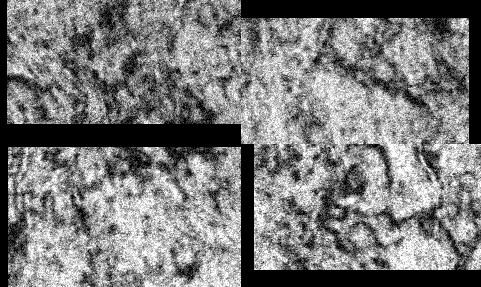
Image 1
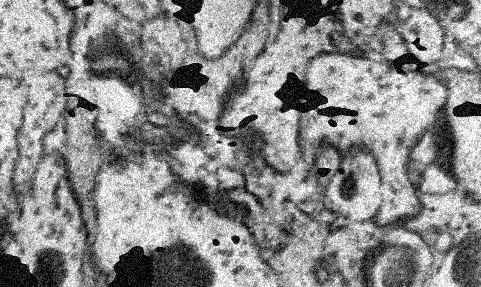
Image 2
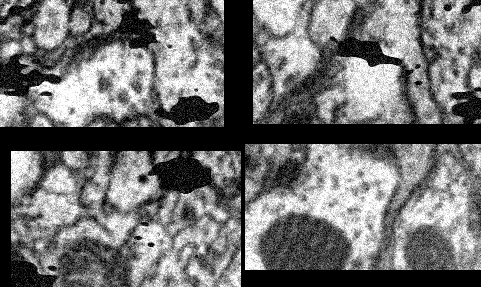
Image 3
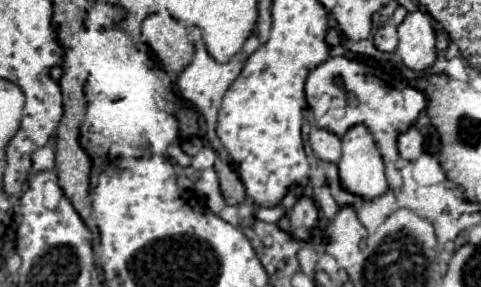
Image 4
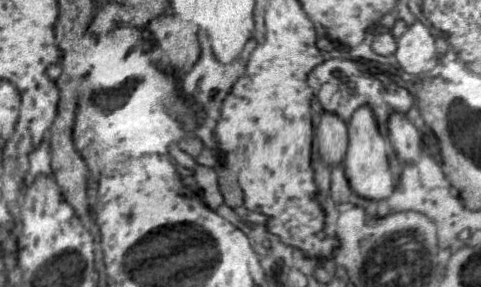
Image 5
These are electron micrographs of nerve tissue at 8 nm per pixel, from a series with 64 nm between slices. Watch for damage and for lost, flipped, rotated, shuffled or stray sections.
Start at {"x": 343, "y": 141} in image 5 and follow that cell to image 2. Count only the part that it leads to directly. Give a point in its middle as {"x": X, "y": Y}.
{"x": 327, "y": 159}

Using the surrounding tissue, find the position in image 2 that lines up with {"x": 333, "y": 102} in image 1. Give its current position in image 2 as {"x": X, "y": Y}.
{"x": 346, "y": 80}

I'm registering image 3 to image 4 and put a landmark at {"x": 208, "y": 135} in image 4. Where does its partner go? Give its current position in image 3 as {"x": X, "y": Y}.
{"x": 279, "y": 111}

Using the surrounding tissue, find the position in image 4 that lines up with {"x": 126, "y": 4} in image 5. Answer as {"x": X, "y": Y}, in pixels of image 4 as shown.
{"x": 116, "y": 5}

